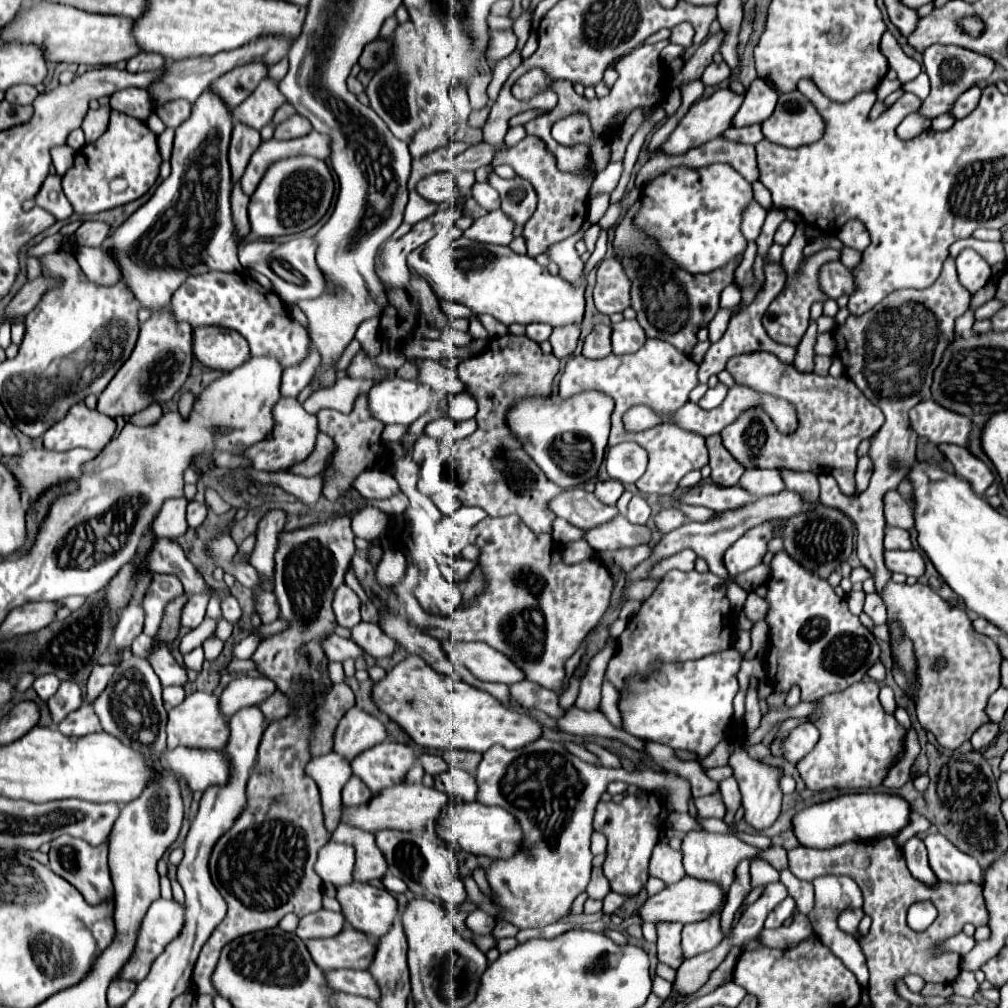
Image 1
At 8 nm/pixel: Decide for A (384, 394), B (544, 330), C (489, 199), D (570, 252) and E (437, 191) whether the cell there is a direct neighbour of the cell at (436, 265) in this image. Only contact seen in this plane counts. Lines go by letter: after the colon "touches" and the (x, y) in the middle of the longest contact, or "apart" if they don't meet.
A: apart
B: touches (540, 322)
C: apart
D: touches (570, 281)
E: apart

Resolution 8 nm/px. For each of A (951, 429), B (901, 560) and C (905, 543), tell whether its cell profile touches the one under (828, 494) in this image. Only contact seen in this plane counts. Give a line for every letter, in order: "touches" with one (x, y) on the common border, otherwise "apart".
A: touches (909, 416)
B: touches (885, 562)
C: touches (884, 537)

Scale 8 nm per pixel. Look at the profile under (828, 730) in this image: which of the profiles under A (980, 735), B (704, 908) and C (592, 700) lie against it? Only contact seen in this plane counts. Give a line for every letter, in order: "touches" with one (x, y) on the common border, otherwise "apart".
A: apart
B: apart
C: apart

